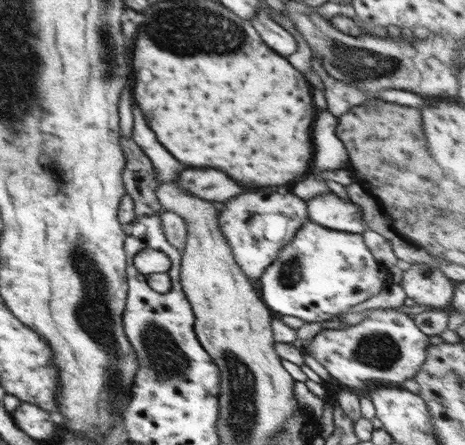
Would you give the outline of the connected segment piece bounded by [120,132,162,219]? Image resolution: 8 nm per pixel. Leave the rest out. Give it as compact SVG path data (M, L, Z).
M120 132L120 142L126 158L122 180L126 194L134 200L137 219L140 216L159 214L162 206L157 197L159 182L154 165L130 135Z

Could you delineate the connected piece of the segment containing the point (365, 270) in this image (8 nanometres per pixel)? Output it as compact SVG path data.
M310 220L294 234L288 245L284 246L276 260L264 270L260 277L260 292L264 304L277 317L293 316L302 322L322 322L333 320L337 314L380 294L391 284L389 267L373 257L364 242L364 235L358 233L329 230Z

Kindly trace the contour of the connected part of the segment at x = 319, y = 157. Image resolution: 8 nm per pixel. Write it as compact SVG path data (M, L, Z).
M322 110L314 124L314 172L316 170L344 169L349 154L336 132L338 118Z

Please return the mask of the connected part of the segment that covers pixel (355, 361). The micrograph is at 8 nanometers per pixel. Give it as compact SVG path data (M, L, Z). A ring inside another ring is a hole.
M393 308L372 310L368 318L344 329L323 329L310 343L310 353L342 386L359 393L369 388L399 384L415 378L426 360L429 336L426 336L408 314Z

